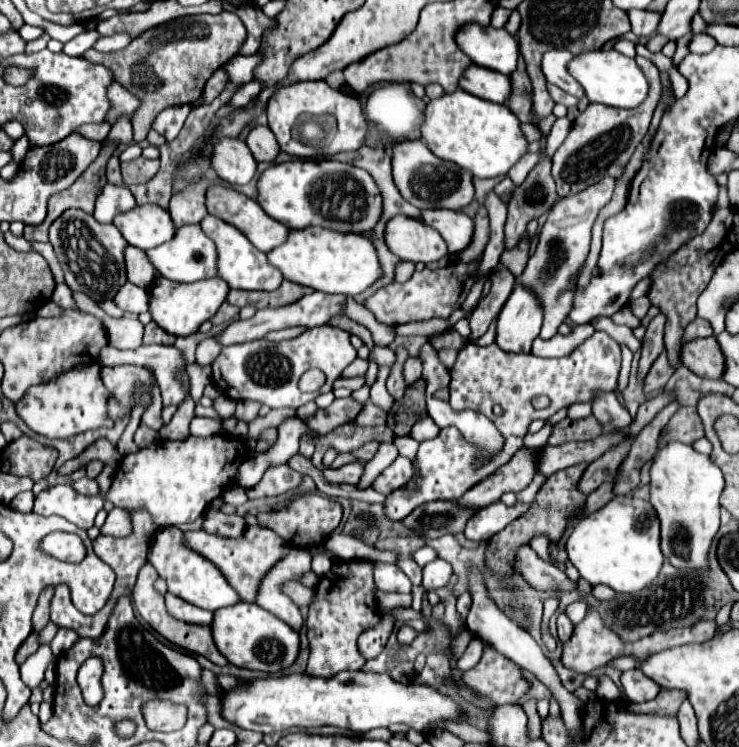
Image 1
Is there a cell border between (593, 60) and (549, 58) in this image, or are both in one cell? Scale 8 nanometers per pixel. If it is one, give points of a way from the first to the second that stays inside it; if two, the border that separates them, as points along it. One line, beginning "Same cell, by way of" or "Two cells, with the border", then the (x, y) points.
Two cells, with the border (575, 56), (568, 65), (568, 71), (582, 85), (585, 95)

